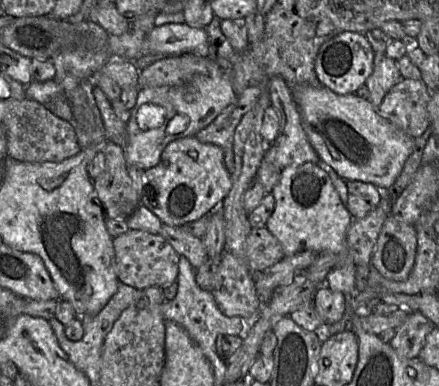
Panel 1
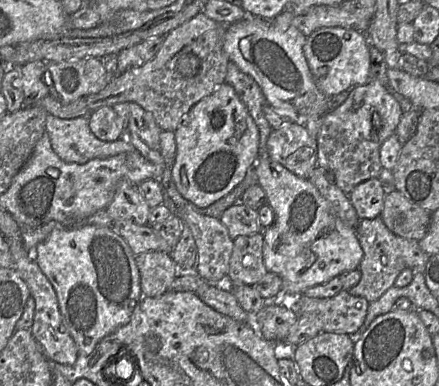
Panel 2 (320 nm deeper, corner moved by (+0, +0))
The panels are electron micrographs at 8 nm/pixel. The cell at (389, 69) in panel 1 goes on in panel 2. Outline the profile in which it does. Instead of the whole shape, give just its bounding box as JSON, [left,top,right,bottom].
[316,80,402,194]

